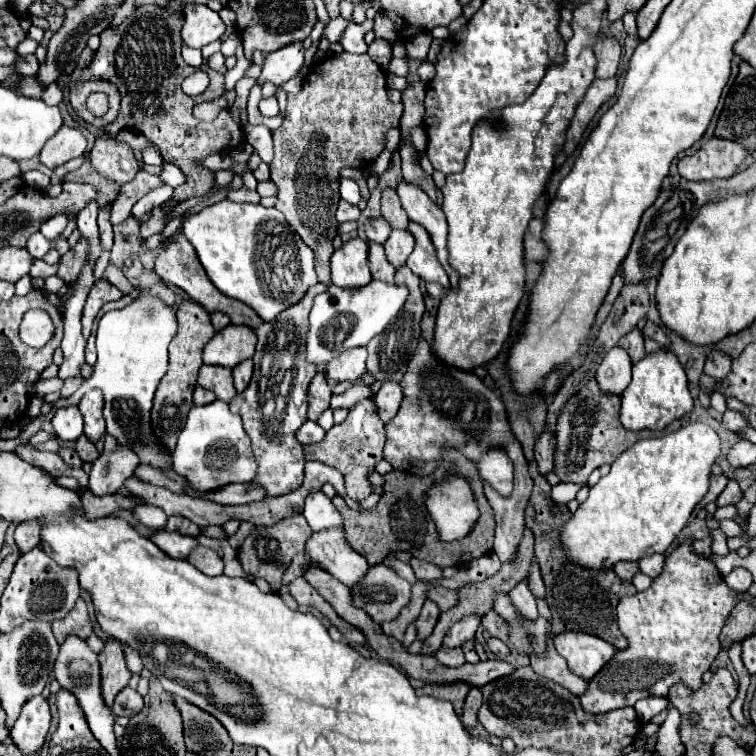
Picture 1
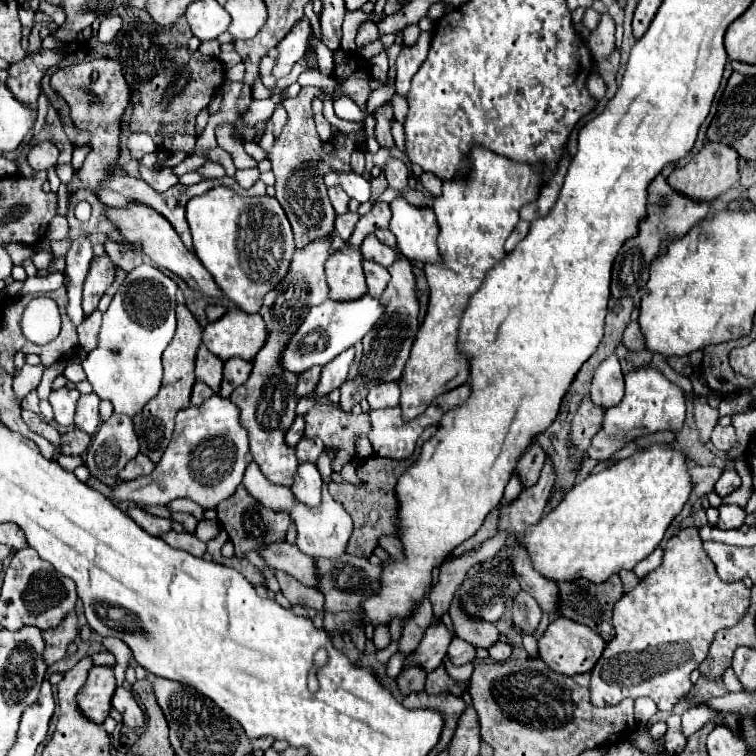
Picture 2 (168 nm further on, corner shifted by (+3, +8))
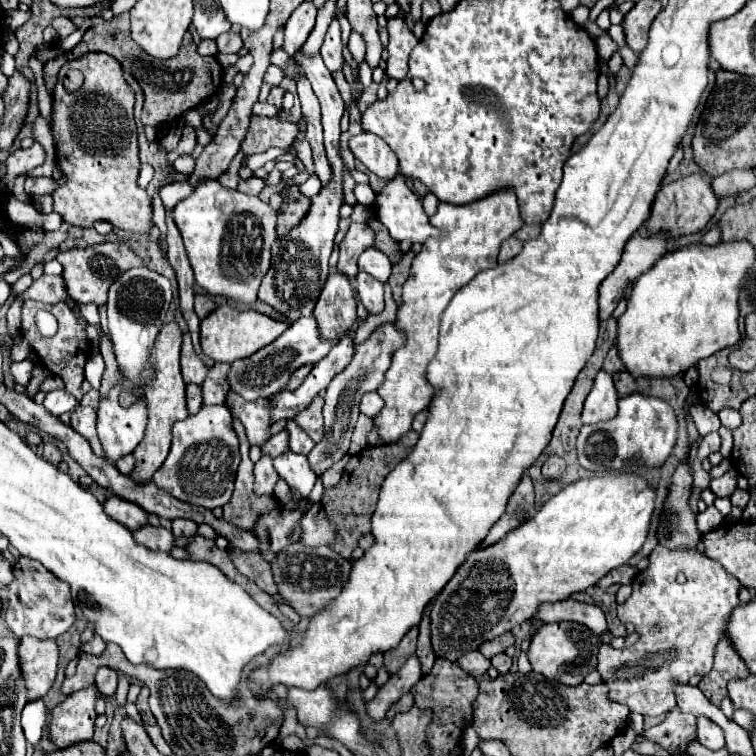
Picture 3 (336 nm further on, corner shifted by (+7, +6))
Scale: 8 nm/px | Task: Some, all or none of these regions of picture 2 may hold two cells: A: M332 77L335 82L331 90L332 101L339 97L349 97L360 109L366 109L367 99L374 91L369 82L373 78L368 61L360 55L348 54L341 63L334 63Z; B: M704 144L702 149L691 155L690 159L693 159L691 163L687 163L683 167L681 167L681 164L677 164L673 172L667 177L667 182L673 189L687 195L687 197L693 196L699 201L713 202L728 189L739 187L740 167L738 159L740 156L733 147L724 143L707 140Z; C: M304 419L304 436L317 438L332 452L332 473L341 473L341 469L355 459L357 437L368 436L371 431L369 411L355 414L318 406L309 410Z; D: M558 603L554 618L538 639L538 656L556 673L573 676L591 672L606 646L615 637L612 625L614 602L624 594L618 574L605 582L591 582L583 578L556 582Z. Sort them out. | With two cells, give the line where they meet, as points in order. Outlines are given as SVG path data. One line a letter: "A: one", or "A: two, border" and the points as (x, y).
A: one
B: one
C: one
D: two, border (554, 618), (565, 616), (579, 623), (586, 624), (606, 641)

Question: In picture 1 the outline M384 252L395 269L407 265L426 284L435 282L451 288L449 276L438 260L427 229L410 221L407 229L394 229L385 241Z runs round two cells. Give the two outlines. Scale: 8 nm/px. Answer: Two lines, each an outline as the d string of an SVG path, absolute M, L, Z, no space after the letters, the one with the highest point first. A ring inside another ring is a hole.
M410 221L407 230L415 242L415 249L408 256L407 266L426 284L435 282L443 288L451 288L448 273L438 260L437 251L427 229Z
M394 229L385 241L384 252L395 269L407 265L408 256L415 249L414 237L407 229Z

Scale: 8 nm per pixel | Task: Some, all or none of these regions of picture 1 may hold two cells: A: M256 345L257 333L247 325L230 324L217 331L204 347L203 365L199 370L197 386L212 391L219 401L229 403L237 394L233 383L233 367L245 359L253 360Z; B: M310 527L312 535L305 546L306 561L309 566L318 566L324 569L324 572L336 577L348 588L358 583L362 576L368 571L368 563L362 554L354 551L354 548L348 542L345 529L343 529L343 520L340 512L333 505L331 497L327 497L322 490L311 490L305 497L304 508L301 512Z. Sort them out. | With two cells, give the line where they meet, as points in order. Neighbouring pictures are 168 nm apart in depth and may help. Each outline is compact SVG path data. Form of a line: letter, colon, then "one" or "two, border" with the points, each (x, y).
A: two, border (203, 364), (219, 364), (232, 368)
B: two, border (341, 527), (330, 527), (312, 532)

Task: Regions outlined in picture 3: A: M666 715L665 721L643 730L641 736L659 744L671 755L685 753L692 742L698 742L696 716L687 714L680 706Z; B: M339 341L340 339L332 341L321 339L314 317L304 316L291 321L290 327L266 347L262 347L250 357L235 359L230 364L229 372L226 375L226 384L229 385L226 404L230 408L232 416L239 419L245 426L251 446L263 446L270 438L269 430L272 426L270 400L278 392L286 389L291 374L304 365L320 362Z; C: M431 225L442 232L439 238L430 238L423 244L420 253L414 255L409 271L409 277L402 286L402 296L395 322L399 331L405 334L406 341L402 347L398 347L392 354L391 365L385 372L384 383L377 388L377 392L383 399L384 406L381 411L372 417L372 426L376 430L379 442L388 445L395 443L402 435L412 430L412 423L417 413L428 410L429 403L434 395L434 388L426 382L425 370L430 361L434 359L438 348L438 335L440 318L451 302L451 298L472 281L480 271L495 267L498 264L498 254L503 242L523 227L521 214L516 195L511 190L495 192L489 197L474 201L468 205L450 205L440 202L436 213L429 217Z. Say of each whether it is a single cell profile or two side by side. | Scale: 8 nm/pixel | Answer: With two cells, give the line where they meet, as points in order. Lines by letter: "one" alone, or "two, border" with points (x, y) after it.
A: one
B: two, border (229, 392), (239, 394), (246, 400), (265, 397), (270, 399)
C: one

